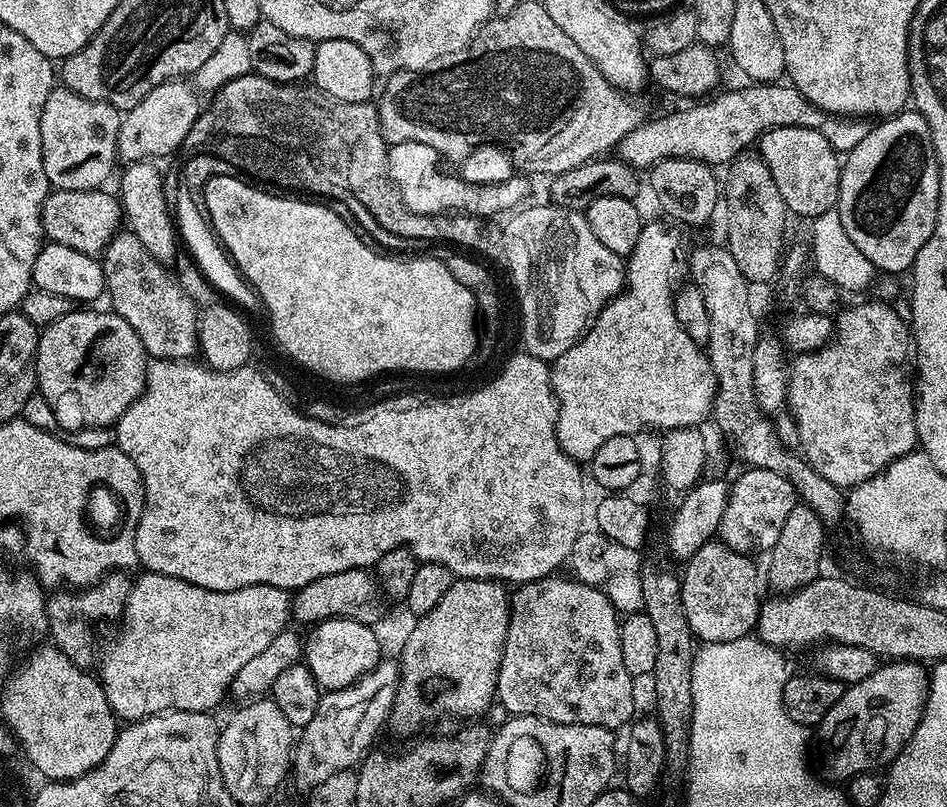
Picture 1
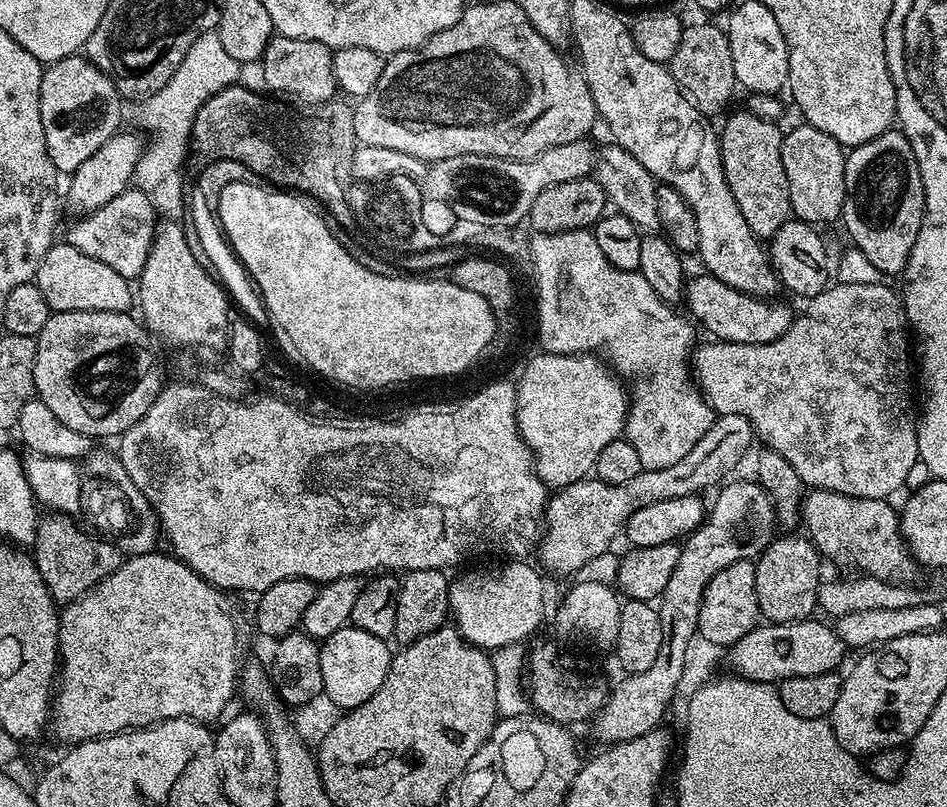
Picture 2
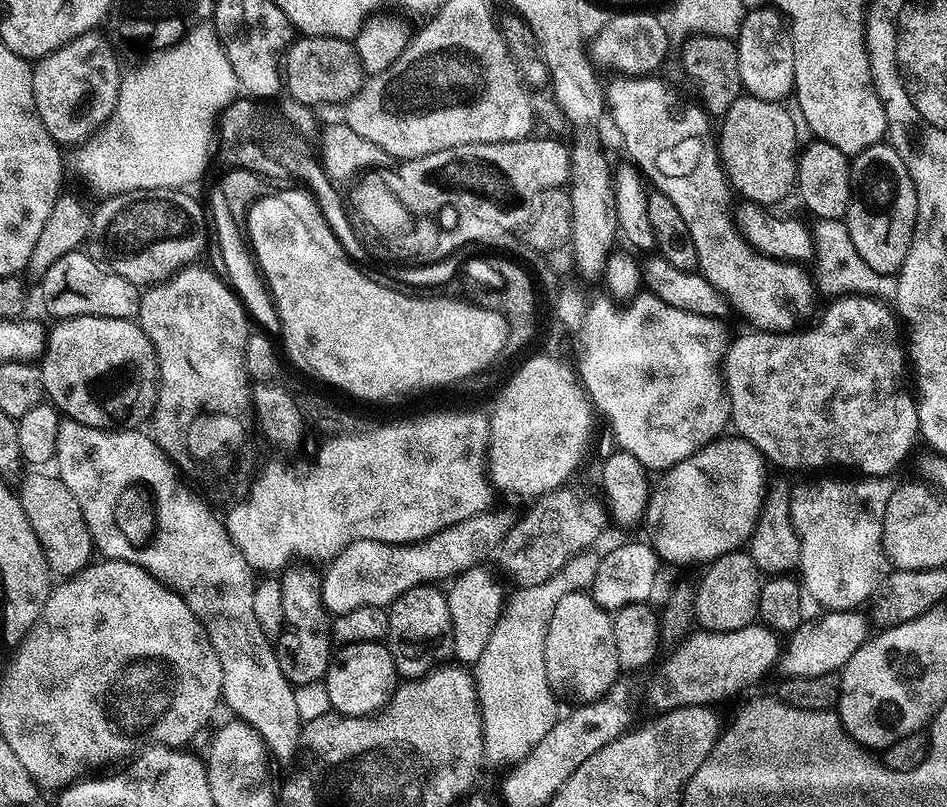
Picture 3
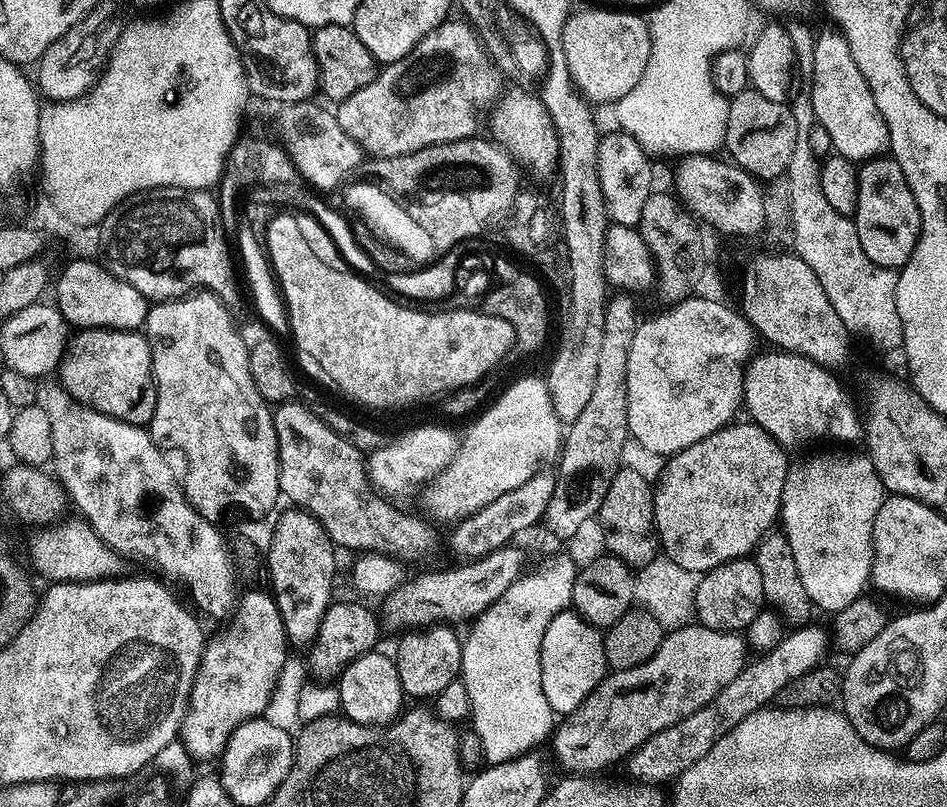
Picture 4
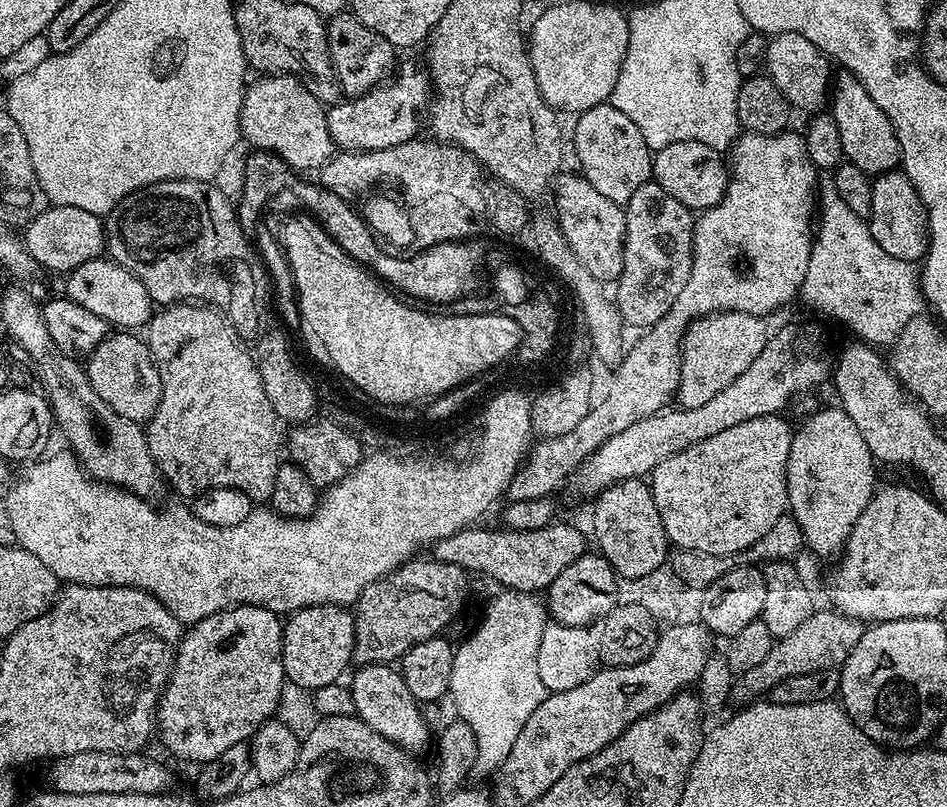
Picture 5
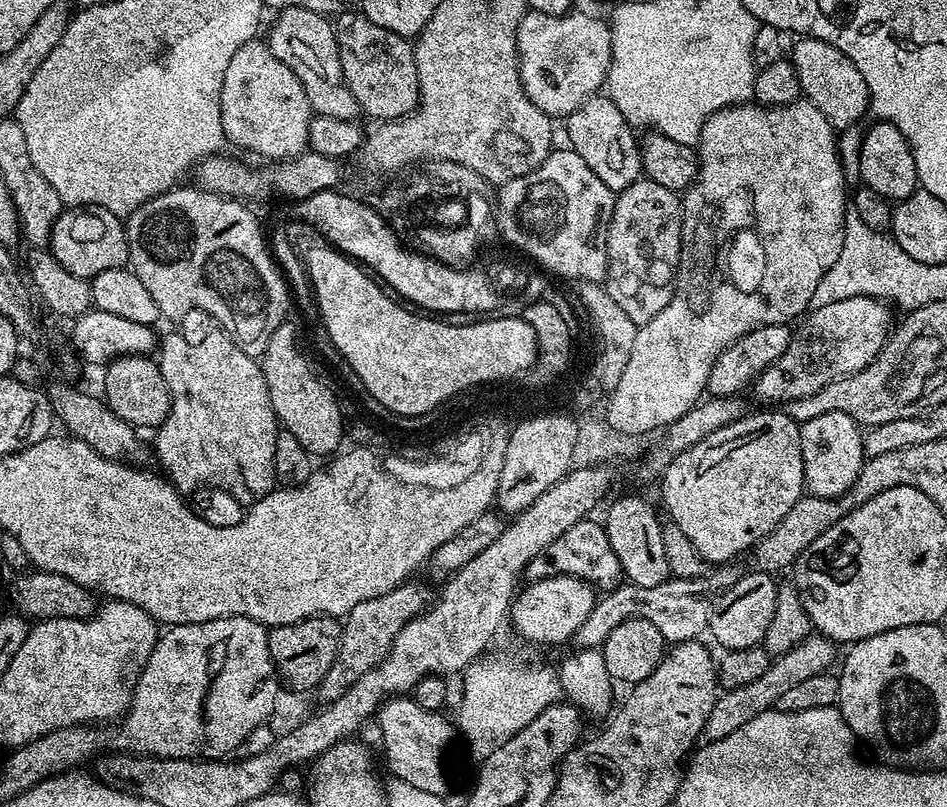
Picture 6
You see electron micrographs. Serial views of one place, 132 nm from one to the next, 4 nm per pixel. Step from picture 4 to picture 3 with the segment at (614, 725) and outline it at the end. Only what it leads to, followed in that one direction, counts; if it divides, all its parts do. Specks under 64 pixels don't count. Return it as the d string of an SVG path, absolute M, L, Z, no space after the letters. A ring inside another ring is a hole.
M757 622L746 626L737 632L709 632L696 630L687 638L675 645L672 657L669 658L664 670L660 674L660 708L685 708L702 704L713 706L719 700L728 700L739 692L747 690L751 684L756 684L771 668L777 667L782 656L782 640L777 633L763 623Z

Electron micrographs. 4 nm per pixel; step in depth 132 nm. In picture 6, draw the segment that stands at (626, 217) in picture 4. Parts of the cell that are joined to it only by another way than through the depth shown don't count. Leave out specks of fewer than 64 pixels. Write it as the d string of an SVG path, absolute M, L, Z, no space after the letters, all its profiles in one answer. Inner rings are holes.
M606 94L588 97L581 108L576 108L566 118L568 124L568 140L571 151L580 155L582 162L606 182L606 186L614 194L620 193L642 176L642 148L633 125L614 106L614 102Z

